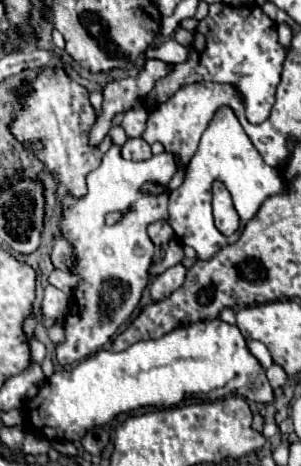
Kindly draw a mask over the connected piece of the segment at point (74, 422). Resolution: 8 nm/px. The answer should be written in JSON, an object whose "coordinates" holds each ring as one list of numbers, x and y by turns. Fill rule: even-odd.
{"coordinates":[[221,319,213,321,199,321,187,327,179,327,161,339,149,339,149,341,137,341,131,347,127,347,121,353,115,351,97,351,91,357,85,357,77,363,73,369,63,369,47,379,47,383,41,387,41,391,31,399,31,415,37,415,37,425,43,425,43,435,47,439,67,439,67,441,79,441,85,431,93,427,101,427,109,423,115,415,127,413,139,407,175,407,177,395,193,395,193,393,209,393,213,389,219,389,227,385,229,379,233,379,239,371,247,371,249,377,261,379,261,365,257,359,249,353,247,341,241,335,241,331,235,325,227,325]]}

